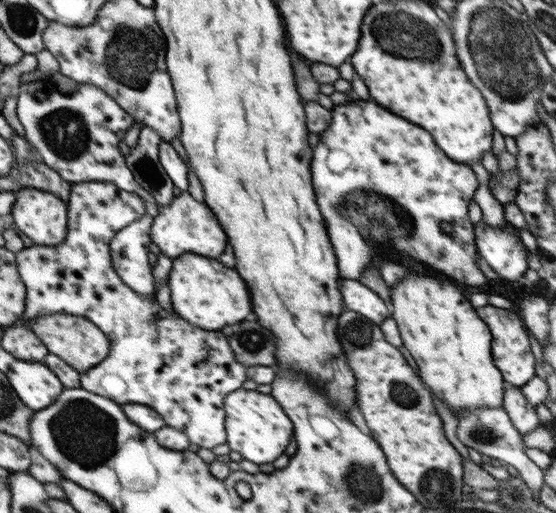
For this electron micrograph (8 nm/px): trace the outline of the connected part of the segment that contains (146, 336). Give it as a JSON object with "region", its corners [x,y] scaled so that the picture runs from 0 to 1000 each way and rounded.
{"region":[[[129,357],[126,388],[122,394],[122,454],[117,468],[110,476],[99,480],[81,480],[79,476],[61,476],[56,481],[43,481],[38,489],[29,493],[29,513],[32,519],[32,532],[36,534],[41,556],[47,559],[47,593],[45,608],[32,628],[40,635],[49,635],[49,628],[63,618],[74,618],[77,614],[95,614],[99,610],[121,610],[124,614],[153,620],[164,630],[171,632],[174,639],[185,645],[196,661],[196,692],[189,698],[189,704],[178,712],[162,717],[156,725],[144,727],[144,747],[149,758],[176,768],[209,784],[221,791],[223,788],[257,788],[273,795],[282,807],[290,809],[297,828],[306,834],[318,836],[340,856],[342,865],[354,865],[362,873],[379,877],[394,865],[405,865],[408,862],[408,844],[405,836],[406,803],[403,797],[405,774],[421,760],[433,758],[437,745],[444,741],[444,713],[423,704],[423,692],[412,676],[410,655],[397,645],[372,645],[362,641],[340,628],[326,622],[315,608],[300,608],[286,596],[282,581],[268,583],[264,579],[254,579],[246,571],[239,569],[232,558],[225,556],[214,536],[203,522],[198,472],[203,462],[218,446],[232,441],[237,433],[243,433],[248,425],[254,425],[261,417],[261,392],[248,380],[227,370],[210,366],[203,357]]]}

